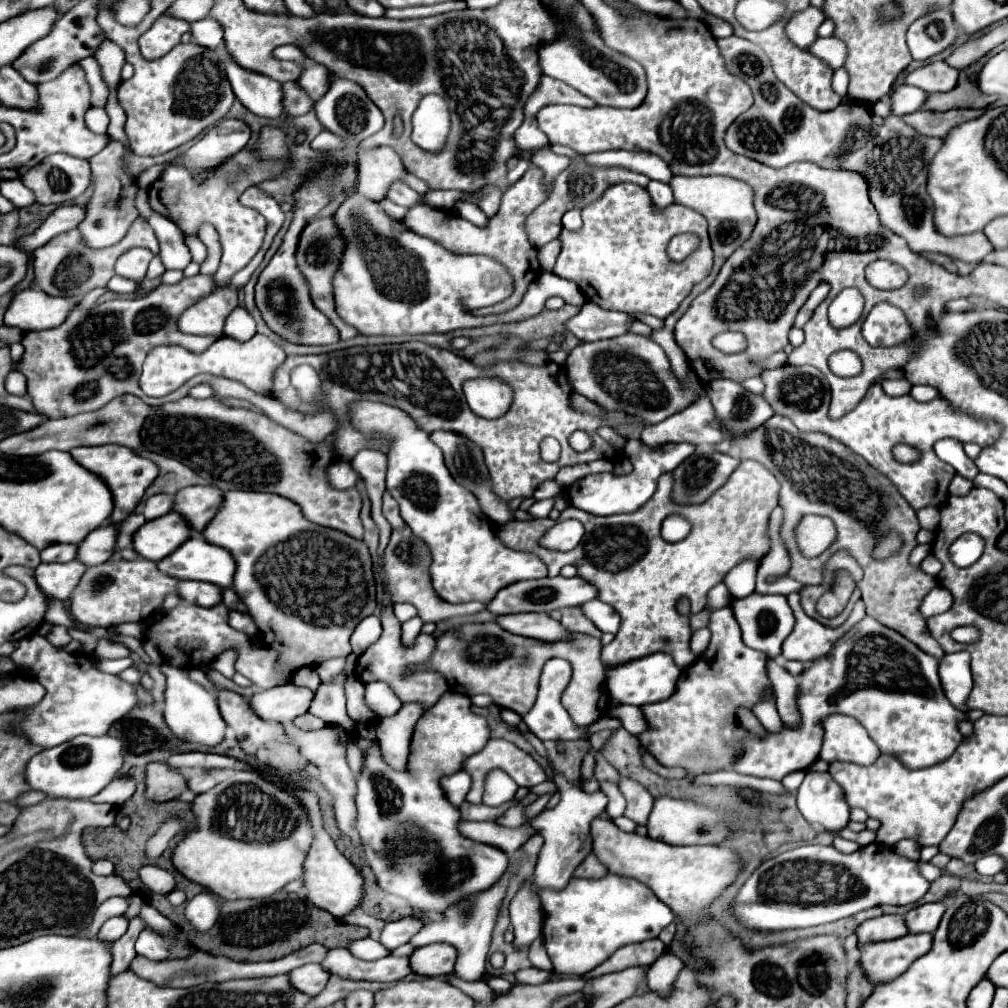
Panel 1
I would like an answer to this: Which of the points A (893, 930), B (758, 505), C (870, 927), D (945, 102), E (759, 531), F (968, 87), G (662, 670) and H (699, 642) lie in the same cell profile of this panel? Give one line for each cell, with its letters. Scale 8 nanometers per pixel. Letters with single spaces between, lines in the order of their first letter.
A C
B E
D F
G
H

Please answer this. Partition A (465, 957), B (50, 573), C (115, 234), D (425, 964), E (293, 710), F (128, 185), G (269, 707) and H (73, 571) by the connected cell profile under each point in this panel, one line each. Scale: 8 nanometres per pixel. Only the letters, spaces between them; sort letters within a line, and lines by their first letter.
A
B H
C F
D
E G

